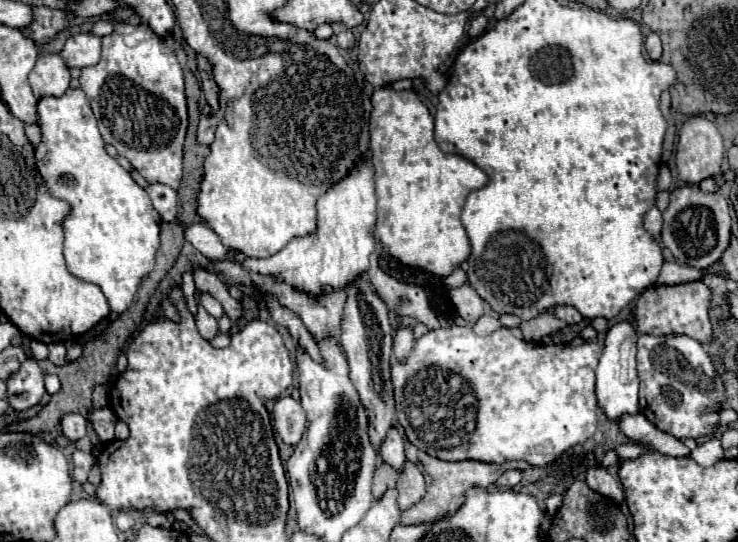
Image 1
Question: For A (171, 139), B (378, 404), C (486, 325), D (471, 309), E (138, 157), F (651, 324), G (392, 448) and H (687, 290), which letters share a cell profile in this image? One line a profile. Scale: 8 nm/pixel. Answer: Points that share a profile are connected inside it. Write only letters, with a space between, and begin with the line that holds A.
A E
B
C
D
F H
G

